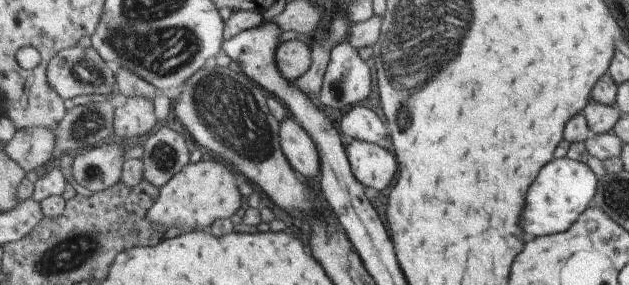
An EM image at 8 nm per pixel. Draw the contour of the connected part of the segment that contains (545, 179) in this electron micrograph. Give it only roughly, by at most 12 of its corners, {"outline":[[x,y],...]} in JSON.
{"outline":[[568,157],[544,166],[520,218],[536,238],[570,230],[598,178]]}

